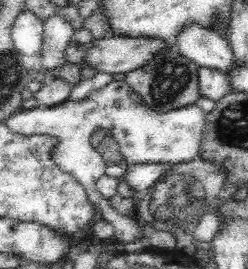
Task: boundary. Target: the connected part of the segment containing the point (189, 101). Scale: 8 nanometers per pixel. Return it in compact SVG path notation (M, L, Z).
M171 44L162 47L154 57L140 68L127 72L124 80L139 95L145 105L159 113L193 105L200 99L197 77L198 66L180 54L178 48Z

